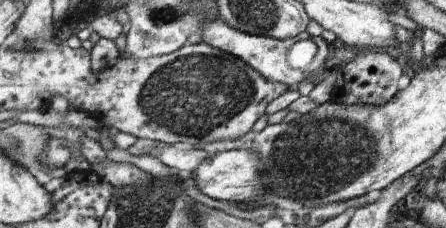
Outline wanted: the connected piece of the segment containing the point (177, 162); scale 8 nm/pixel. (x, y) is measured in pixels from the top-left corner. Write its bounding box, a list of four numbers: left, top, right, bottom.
[149,144,213,172]

